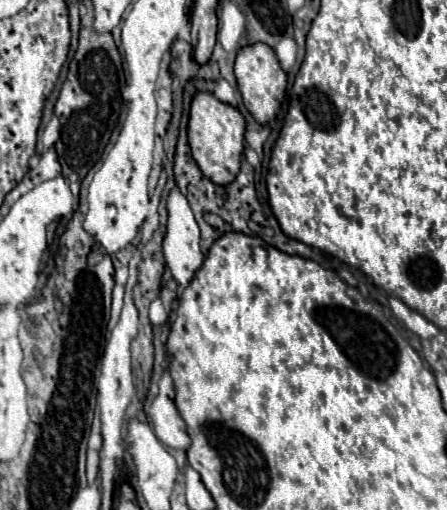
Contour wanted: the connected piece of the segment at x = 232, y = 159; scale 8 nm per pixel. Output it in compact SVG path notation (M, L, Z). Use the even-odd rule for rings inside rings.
M197 93L189 109L187 137L193 159L197 161L199 169L207 179L211 179L217 185L227 185L237 177L241 155L245 149L245 119L235 107L221 103L213 93Z

